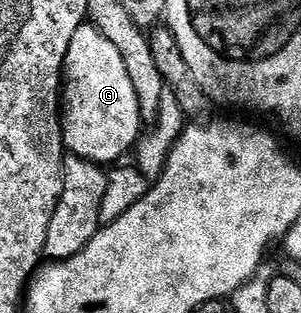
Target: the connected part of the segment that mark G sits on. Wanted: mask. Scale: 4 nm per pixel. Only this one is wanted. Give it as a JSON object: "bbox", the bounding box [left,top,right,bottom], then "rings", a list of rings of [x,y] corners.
{"bbox":[61,24,141,163],"rings":[[[84,24],[73,32],[69,52],[63,61],[61,121],[64,151],[86,162],[118,163],[132,153],[141,137],[137,92],[133,92],[125,60],[121,60],[121,52],[117,52],[110,40],[105,40],[96,26]]]}

